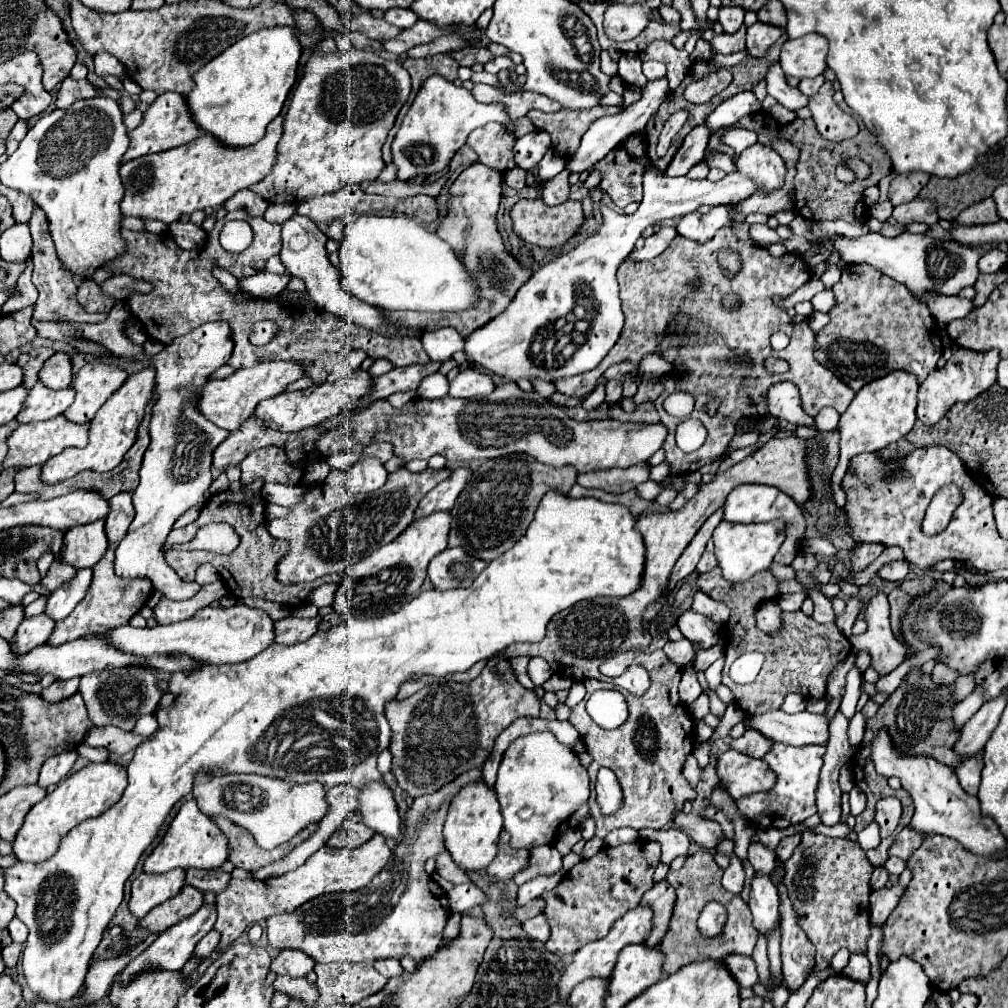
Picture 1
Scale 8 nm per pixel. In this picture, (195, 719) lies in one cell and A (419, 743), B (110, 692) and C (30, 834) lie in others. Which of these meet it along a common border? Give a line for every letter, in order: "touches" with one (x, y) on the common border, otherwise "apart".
A: touches (388, 722)
B: touches (158, 702)
C: touches (81, 822)

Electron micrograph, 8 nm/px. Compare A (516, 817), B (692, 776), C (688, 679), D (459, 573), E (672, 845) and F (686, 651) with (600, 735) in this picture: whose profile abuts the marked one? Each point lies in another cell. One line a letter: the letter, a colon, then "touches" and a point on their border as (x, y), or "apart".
A: touches (590, 792)
B: touches (682, 772)
C: touches (678, 690)
D: apart
E: touches (651, 828)
F: touches (672, 660)

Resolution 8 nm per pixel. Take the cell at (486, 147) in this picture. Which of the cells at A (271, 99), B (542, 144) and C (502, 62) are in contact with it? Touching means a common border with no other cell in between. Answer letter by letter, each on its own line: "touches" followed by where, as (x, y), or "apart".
A: apart
B: touches (513, 152)
C: apart

